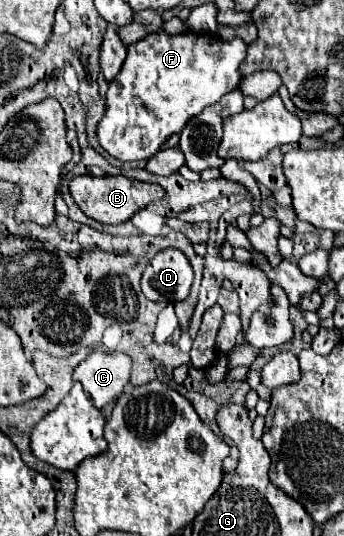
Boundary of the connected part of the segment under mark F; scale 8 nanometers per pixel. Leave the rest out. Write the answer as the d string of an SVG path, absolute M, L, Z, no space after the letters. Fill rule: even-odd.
M159 30L131 44L121 72L107 90L107 110L97 126L101 146L123 162L151 158L171 134L181 132L191 116L239 86L237 68L243 58L245 42L241 38L223 42L215 34L191 30L177 36Z

